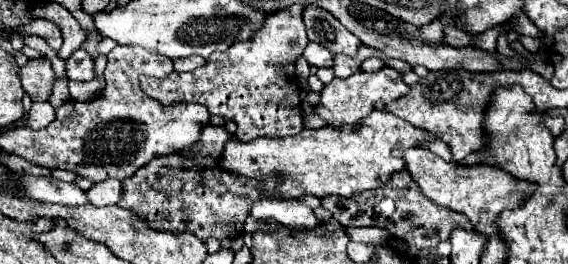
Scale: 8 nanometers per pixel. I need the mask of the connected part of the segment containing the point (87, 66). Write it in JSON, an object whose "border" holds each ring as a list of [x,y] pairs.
{"border":[[[76,49],[66,61],[66,73],[74,81],[90,81],[94,77],[94,59],[88,51]]]}

